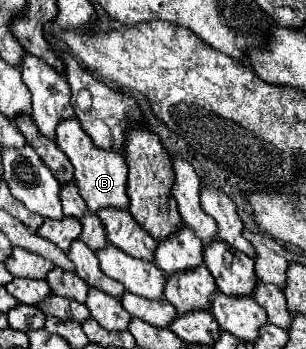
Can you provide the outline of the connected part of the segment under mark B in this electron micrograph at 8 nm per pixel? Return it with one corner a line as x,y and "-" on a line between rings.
61,120
57,126
57,136
55,136
57,146
67,154
75,168
75,182
79,188
79,194
87,202
91,212
97,212
99,208
127,208
129,198
125,194
125,184
127,184
127,164
125,156
119,150
103,150
93,144
93,140
83,132
79,120

